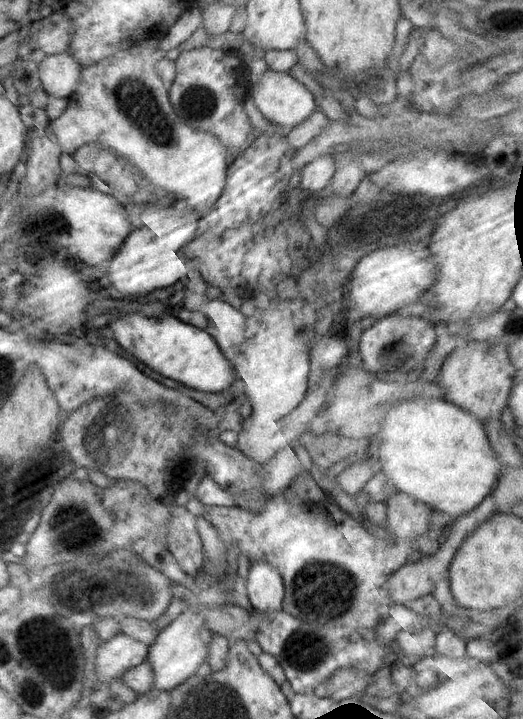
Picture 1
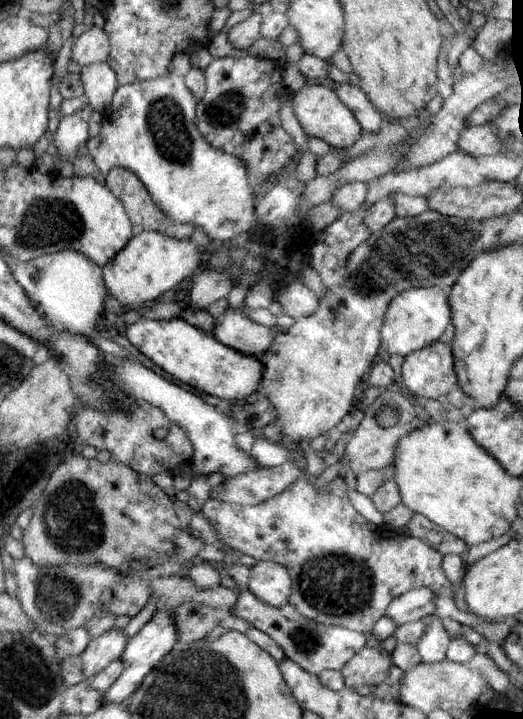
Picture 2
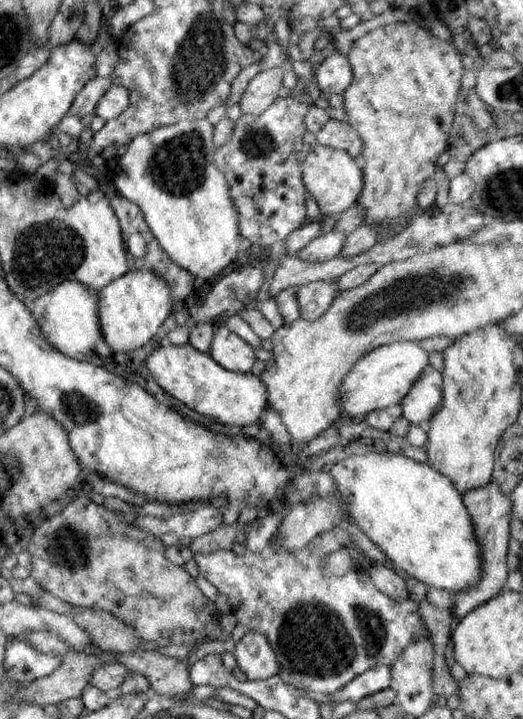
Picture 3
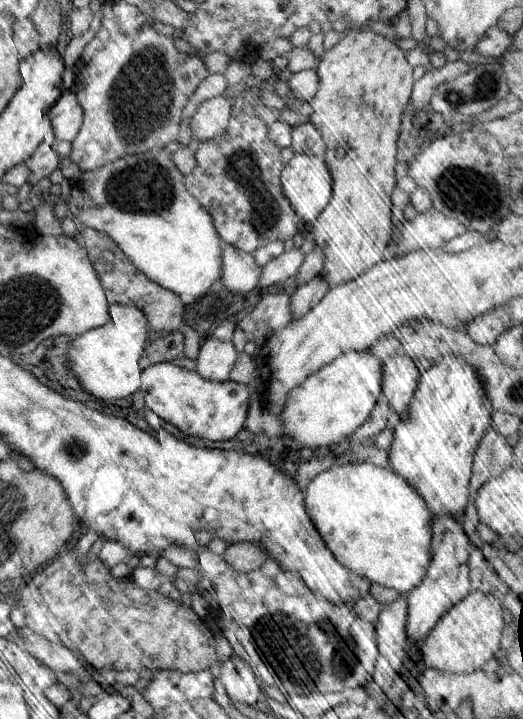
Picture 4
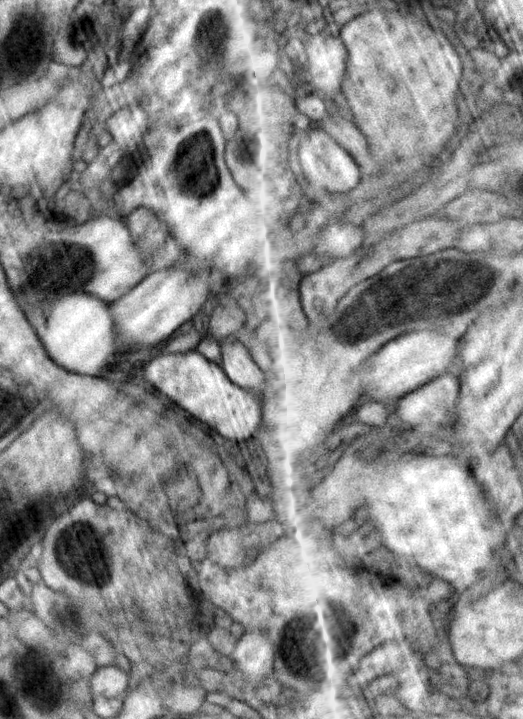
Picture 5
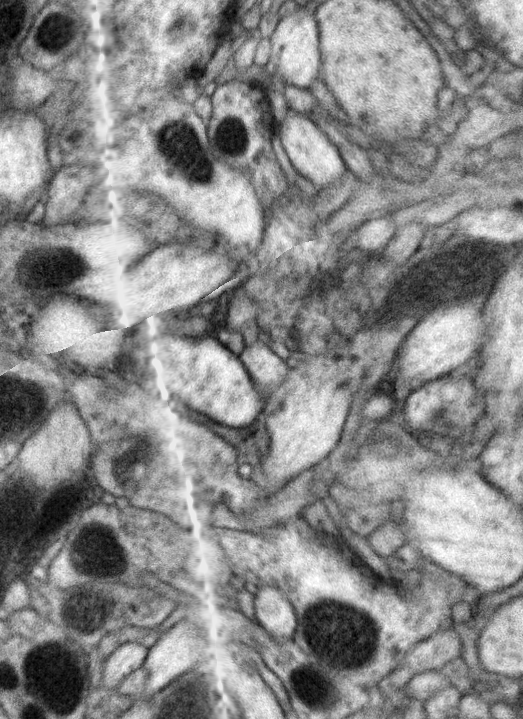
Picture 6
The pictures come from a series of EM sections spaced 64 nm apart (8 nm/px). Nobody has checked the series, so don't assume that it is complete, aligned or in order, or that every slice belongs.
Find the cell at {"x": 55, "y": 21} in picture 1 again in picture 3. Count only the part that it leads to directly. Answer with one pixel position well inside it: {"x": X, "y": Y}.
{"x": 85, "y": 103}

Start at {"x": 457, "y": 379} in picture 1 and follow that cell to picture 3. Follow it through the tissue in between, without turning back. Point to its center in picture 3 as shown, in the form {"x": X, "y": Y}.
{"x": 490, "y": 508}

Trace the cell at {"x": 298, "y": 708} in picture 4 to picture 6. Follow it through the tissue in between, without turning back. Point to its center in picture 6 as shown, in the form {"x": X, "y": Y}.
{"x": 432, "y": 654}

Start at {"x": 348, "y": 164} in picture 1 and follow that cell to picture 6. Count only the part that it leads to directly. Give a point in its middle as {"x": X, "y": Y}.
{"x": 404, "y": 244}

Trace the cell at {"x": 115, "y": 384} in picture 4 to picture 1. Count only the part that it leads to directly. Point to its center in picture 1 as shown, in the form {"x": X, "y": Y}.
{"x": 157, "y": 257}

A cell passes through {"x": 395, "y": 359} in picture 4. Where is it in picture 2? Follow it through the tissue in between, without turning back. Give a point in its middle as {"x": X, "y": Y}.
{"x": 431, "y": 373}

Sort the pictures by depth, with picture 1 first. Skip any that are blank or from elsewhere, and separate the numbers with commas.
1, 6, 2, 5, 3, 4

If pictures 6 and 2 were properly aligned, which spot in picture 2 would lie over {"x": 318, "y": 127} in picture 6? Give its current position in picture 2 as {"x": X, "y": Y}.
{"x": 338, "y": 93}

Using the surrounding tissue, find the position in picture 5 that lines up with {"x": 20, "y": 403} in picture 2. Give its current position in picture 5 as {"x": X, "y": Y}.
{"x": 29, "y": 447}

